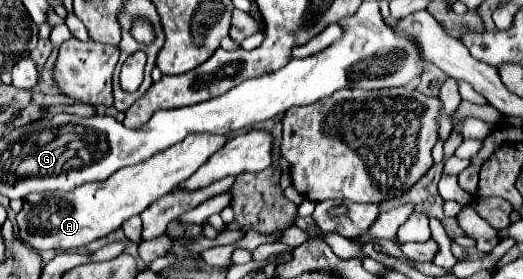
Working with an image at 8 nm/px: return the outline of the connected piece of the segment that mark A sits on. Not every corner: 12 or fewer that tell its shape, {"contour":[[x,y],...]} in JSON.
{"contour":[[228,136],[180,144],[72,192],[24,198],[20,236],[80,248],[188,180]]}

